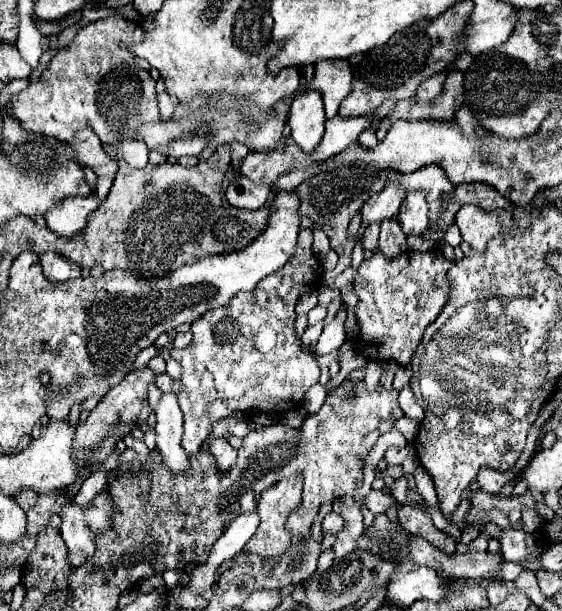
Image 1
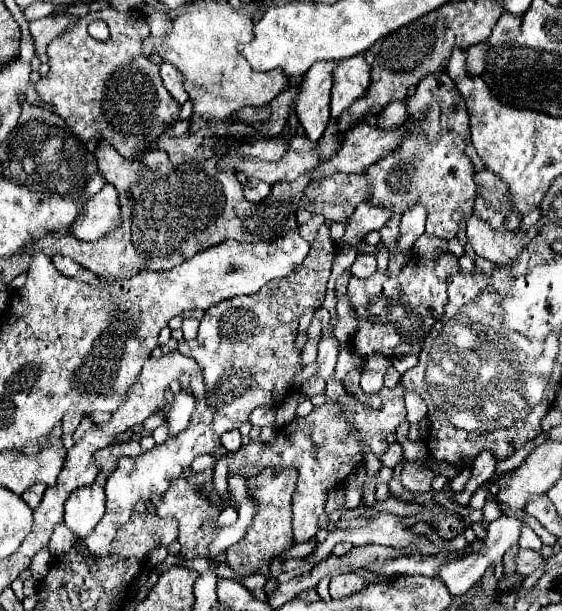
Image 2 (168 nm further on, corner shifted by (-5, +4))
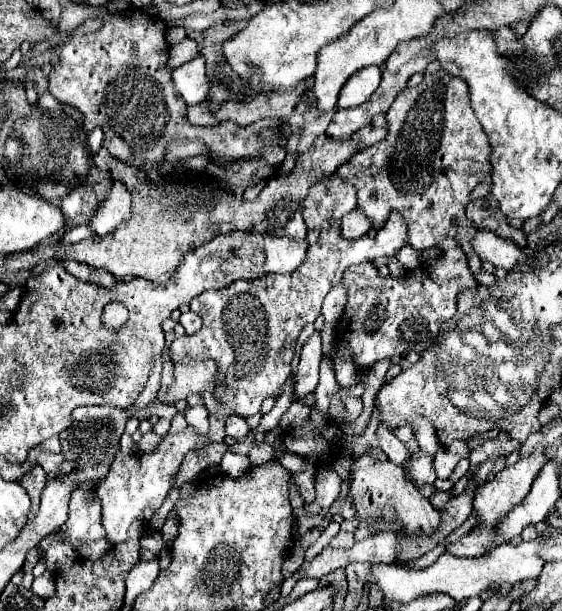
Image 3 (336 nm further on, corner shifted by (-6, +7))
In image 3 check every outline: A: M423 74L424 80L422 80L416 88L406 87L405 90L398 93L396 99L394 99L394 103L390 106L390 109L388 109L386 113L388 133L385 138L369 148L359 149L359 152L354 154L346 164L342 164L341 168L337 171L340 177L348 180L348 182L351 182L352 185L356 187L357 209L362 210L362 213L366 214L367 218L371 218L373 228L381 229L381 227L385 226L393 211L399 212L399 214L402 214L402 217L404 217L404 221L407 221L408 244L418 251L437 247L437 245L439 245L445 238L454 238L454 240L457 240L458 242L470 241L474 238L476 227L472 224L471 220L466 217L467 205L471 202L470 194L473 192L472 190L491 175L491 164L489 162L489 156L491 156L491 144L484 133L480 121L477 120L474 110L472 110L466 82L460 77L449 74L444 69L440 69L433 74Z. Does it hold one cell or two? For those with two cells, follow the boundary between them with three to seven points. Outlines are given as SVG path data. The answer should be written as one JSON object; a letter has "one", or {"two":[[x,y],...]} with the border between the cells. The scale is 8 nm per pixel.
{"A":"one"}

